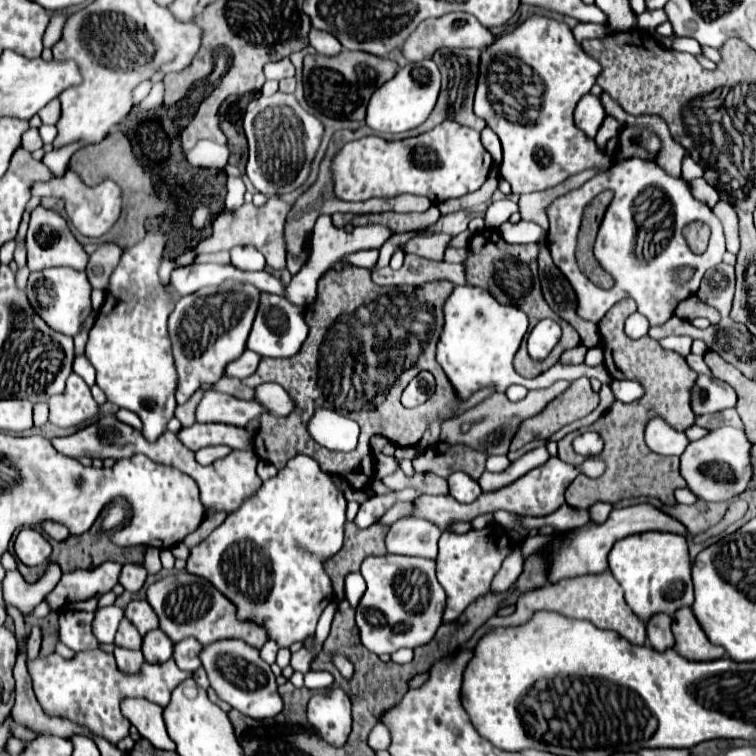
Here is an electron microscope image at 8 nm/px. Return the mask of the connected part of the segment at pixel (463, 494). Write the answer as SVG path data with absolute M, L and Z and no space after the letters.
M452 473L450 479L448 479L448 487L450 487L450 495L456 499L456 501L466 501L466 503L472 503L478 495L480 495L480 485L468 477L466 473Z

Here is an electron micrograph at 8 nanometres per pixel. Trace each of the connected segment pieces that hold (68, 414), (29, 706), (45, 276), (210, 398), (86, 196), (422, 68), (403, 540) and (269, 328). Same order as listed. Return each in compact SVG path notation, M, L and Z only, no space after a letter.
M72 373L66 381L66 389L48 401L50 423L56 427L74 427L98 413L98 403L90 395L90 387L82 377Z
M22 647L20 653L18 653L18 661L16 661L16 667L14 667L14 679L16 679L16 701L14 701L14 707L12 707L12 719L18 723L18 725L24 725L28 727L30 731L34 733L42 733L42 735L58 735L58 737L72 737L72 735L86 735L86 737L92 737L90 733L86 733L84 729L76 729L76 725L68 725L68 721L60 721L56 717L48 717L42 709L40 709L40 703L36 701L36 695L32 691L32 681L28 677L28 669L26 669L26 649Z
M52 267L52 269L34 271L30 273L28 287L26 287L26 295L32 309L48 323L50 329L68 337L76 337L82 331L84 321L92 313L90 293L92 293L92 287L88 283L86 273L76 271L72 267Z
M206 391L196 407L198 423L228 423L236 427L246 427L248 421L258 419L266 409L256 401L242 401L232 395Z
M66 169L66 173L62 177L52 175L52 179L48 179L48 181L38 181L36 185L32 185L32 195L62 199L66 215L70 217L74 227L82 235L86 235L86 237L100 237L100 235L104 235L116 223L116 219L120 215L120 207L122 207L122 193L120 193L118 185L88 187L78 177L78 173L74 173L72 169Z
M434 61L408 63L406 67L398 69L398 73L390 81L386 81L372 93L366 109L366 125L380 133L402 133L414 129L428 119L430 111L436 105L438 91L440 91L440 71Z
M410 517L392 523L384 541L388 553L436 559L440 535L442 531L430 521Z
M260 293L260 307L254 317L254 325L248 337L248 349L260 353L262 357L290 357L298 353L300 345L308 335L308 327L304 323L302 309L284 301L280 295Z

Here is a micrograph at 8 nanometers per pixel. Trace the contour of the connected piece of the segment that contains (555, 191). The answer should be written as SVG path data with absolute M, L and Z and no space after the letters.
M584 171L584 173L578 173L576 177L566 179L564 183L560 183L560 185L556 185L556 187L544 189L542 193L520 195L518 205L520 205L520 215L522 215L522 219L536 223L536 225L539 225L547 232L549 223L548 219L546 219L546 213L544 213L546 205L550 205L550 201L554 201L556 197L560 197L560 195L564 195L564 193L572 191L572 189L578 189L584 181L592 179L592 177L594 177L594 175L598 175L598 173L600 173L600 171Z

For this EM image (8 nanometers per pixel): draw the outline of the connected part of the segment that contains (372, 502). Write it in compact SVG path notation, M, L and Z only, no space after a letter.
M412 488L404 489L404 491L396 491L396 493L386 493L386 495L374 495L368 497L362 505L360 511L354 519L354 523L358 527L370 527L372 523L376 523L380 519L380 515L384 515L396 501L412 501L420 496L418 491L412 491Z

